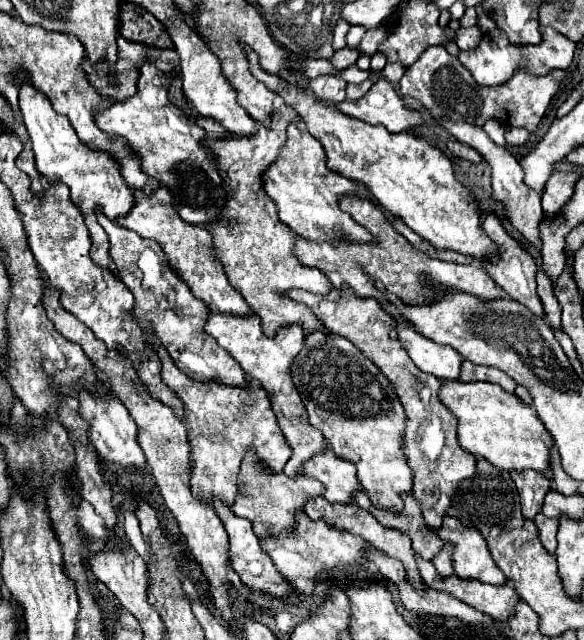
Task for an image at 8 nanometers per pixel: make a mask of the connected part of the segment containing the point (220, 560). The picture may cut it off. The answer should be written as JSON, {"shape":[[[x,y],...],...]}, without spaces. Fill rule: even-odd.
{"shape":[[[46,286],[44,294],[46,294],[44,296],[44,308],[46,308],[48,318],[52,320],[54,328],[64,338],[68,338],[70,342],[76,342],[82,346],[82,350],[92,360],[92,364],[102,372],[104,378],[108,378],[112,394],[116,398],[120,398],[120,402],[128,408],[130,416],[138,424],[140,444],[142,444],[142,450],[146,454],[150,474],[156,478],[156,484],[160,486],[164,502],[170,508],[170,512],[174,514],[174,518],[178,520],[180,532],[186,536],[186,542],[188,542],[192,554],[196,556],[196,560],[200,562],[206,578],[210,580],[212,586],[228,586],[228,590],[230,590],[230,582],[226,578],[226,570],[232,568],[230,556],[228,556],[228,534],[222,526],[222,520],[216,516],[214,508],[210,504],[202,504],[198,498],[192,496],[192,490],[190,490],[192,462],[190,462],[190,442],[188,442],[186,426],[182,424],[182,420],[178,420],[174,416],[174,412],[170,408],[164,408],[162,402],[148,396],[146,388],[142,386],[142,382],[134,374],[132,364],[122,354],[108,350],[106,344],[90,332],[90,328],[86,328],[76,316],[70,316],[58,304],[58,292],[54,292],[54,288]]]}

